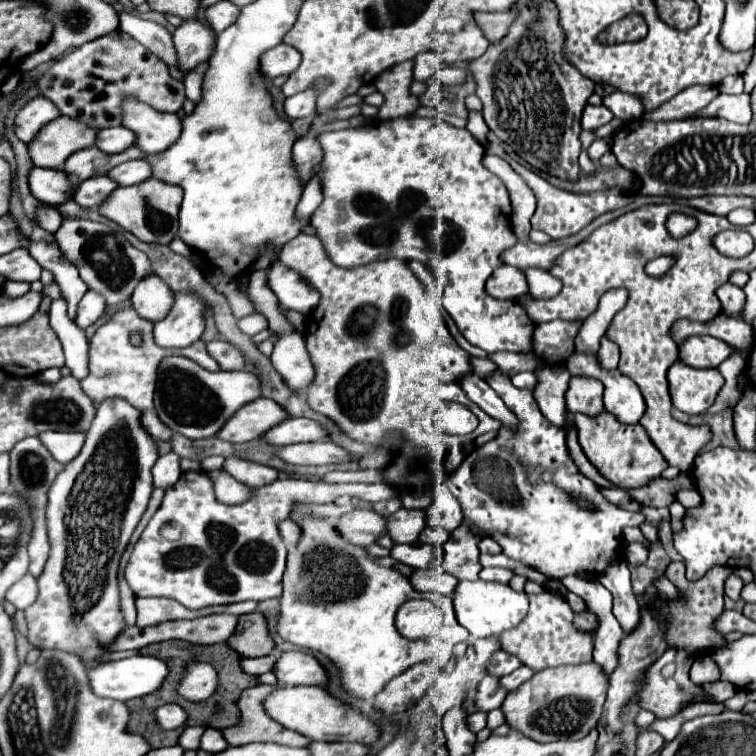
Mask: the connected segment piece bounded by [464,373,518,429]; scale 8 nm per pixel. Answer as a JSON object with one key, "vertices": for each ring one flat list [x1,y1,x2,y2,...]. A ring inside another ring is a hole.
{"vertices":[[472,373,472,377,464,377,464,391,484,413,498,419,506,429,518,427,516,415,504,405,504,401,496,395,496,391,486,381,482,381,476,373]]}

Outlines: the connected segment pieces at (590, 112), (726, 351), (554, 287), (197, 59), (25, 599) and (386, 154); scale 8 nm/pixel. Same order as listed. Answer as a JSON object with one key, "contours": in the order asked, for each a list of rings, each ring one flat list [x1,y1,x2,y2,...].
{"contours":[[[586,105,586,107,584,107,584,115,582,115,582,129,594,131,594,129,606,125,612,117,614,117,614,115,612,115,604,105,600,105,600,107]],[[696,335,684,341,684,345,680,347,680,359,690,367,708,369,718,367,724,359,728,359,732,355,732,349,734,347,722,339,710,335]],[[524,269,524,273,530,285,530,295,534,299,550,299,562,289,562,281,544,269]],[[184,21,172,35,178,69,182,73,188,73,198,63,208,61,216,45,214,39,214,31,210,27,204,27,200,21]],[[28,573,24,575,24,579,20,579,16,585,12,585,12,589,8,589,6,599,14,605,18,610,25,610,38,595,37,580]],[[398,117,392,121,370,121,364,127,358,129,342,129,342,131,324,131,320,133,320,145,324,149,324,161,322,161,322,173,320,173,320,183,324,191,324,201,322,205,314,211,310,223,316,227,318,237,324,241,324,247,328,251,328,257,340,265,340,267,358,267,370,261,378,259,390,259,398,257,402,261,420,261,426,263,426,267,432,269,434,275,446,275,448,284,444,289,443,307,456,324,458,330,472,345,484,349,488,355,496,351,514,351,514,353,532,353,532,333,534,333,534,323,526,315,524,307,518,301,498,301,490,297,484,289,486,279,492,275,494,269,504,265,502,253,510,247,516,245,516,235,512,231,512,205,508,199,508,191,504,183,490,173,482,165,484,157,484,147,470,135,468,129,456,129,444,121,438,119,422,119,422,117]]]}

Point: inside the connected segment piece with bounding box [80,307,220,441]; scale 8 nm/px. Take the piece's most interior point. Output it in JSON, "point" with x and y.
{"point":[117,369]}

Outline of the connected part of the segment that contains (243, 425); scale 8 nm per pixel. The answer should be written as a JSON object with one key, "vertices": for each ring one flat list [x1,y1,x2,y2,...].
{"vertices":[[260,397,252,401,252,405,244,405,244,409,240,409,240,413,236,413,236,417,232,417,224,429,220,429,218,437,232,443,252,441,288,417,290,415,282,405]]}

